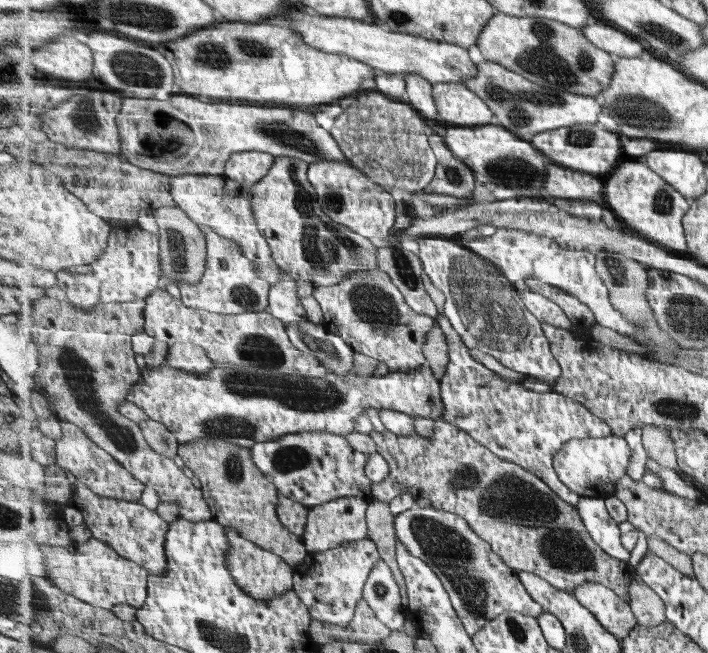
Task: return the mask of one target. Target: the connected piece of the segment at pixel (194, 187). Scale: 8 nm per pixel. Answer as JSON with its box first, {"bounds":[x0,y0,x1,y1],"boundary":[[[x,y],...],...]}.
{"bounds":[169,173,283,286],"boundary":[[[186,173],[185,176],[169,177],[171,177],[171,192],[175,201],[190,218],[197,220],[199,225],[213,227],[223,237],[237,241],[245,256],[257,263],[257,273],[265,281],[269,281],[270,286],[275,285],[281,279],[283,270],[278,262],[275,262],[271,246],[267,238],[259,232],[259,226],[255,222],[255,212],[253,212],[253,202],[251,202],[253,186],[239,184],[223,174],[215,176],[215,174]]]}

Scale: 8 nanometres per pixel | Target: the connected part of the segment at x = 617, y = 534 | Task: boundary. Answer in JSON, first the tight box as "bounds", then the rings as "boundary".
{"bounds":[576,497,631,561],"boundary":[[[581,497],[576,504],[581,518],[591,533],[593,540],[613,558],[627,561],[631,558],[629,550],[623,546],[619,523],[613,520],[603,497]]]}

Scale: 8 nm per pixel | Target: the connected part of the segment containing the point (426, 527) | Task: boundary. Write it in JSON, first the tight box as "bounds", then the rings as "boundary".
{"bounds":[395,506,546,636],"boundary":[[[414,506],[397,514],[395,528],[398,542],[403,542],[413,556],[425,560],[425,564],[429,564],[433,572],[441,578],[457,614],[464,621],[465,628],[471,636],[475,636],[485,628],[487,623],[492,622],[505,611],[521,612],[525,616],[529,615],[537,619],[546,612],[544,605],[539,604],[529,595],[520,579],[520,573],[505,564],[505,560],[497,552],[493,552],[491,544],[485,542],[473,528],[469,527],[469,523],[463,516],[432,506],[425,509]]]}

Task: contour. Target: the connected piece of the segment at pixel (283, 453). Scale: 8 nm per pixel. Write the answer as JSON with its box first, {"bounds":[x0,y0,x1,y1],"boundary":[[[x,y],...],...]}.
{"bounds":[251,432,375,508],"boundary":[[[331,432],[285,434],[277,440],[257,444],[251,452],[257,468],[273,480],[280,494],[309,508],[348,496],[358,496],[369,502],[375,500],[373,480],[365,474],[368,456],[352,448],[345,435]]]}

